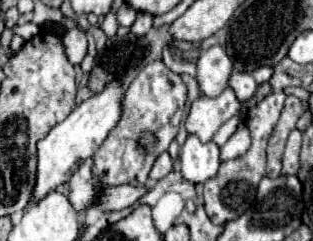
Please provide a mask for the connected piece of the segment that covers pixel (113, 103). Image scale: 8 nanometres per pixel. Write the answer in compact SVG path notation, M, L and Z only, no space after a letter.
M119 82L107 84L103 92L75 106L73 112L63 122L59 122L43 140L37 142L37 178L35 178L31 202L43 200L59 184L67 184L71 176L79 170L79 166L97 152L101 142L119 122L121 96L123 96L123 88L119 86Z

